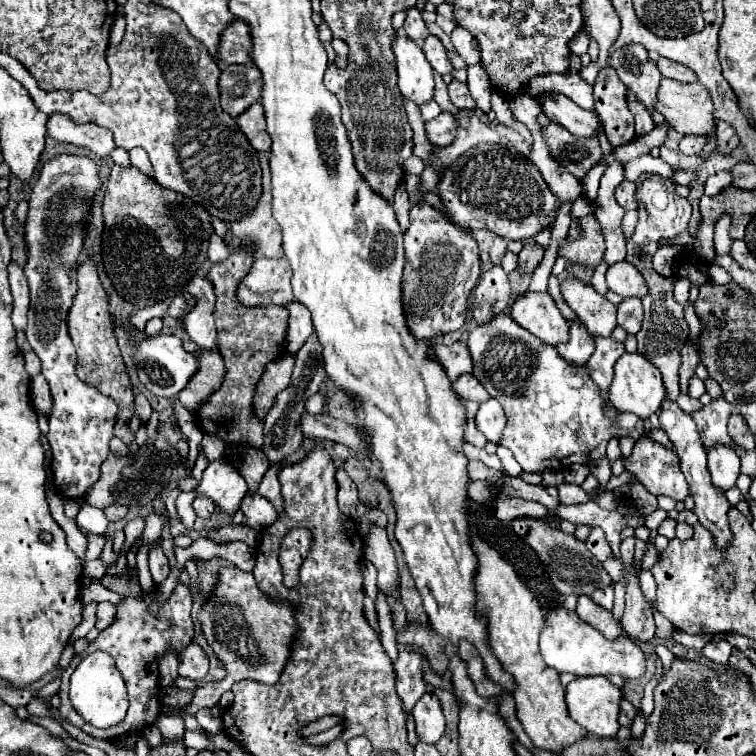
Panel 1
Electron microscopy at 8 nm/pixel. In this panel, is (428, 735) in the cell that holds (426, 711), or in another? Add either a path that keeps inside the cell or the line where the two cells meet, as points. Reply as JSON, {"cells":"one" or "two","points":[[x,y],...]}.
{"cells":"one","points":[[429,723]]}

